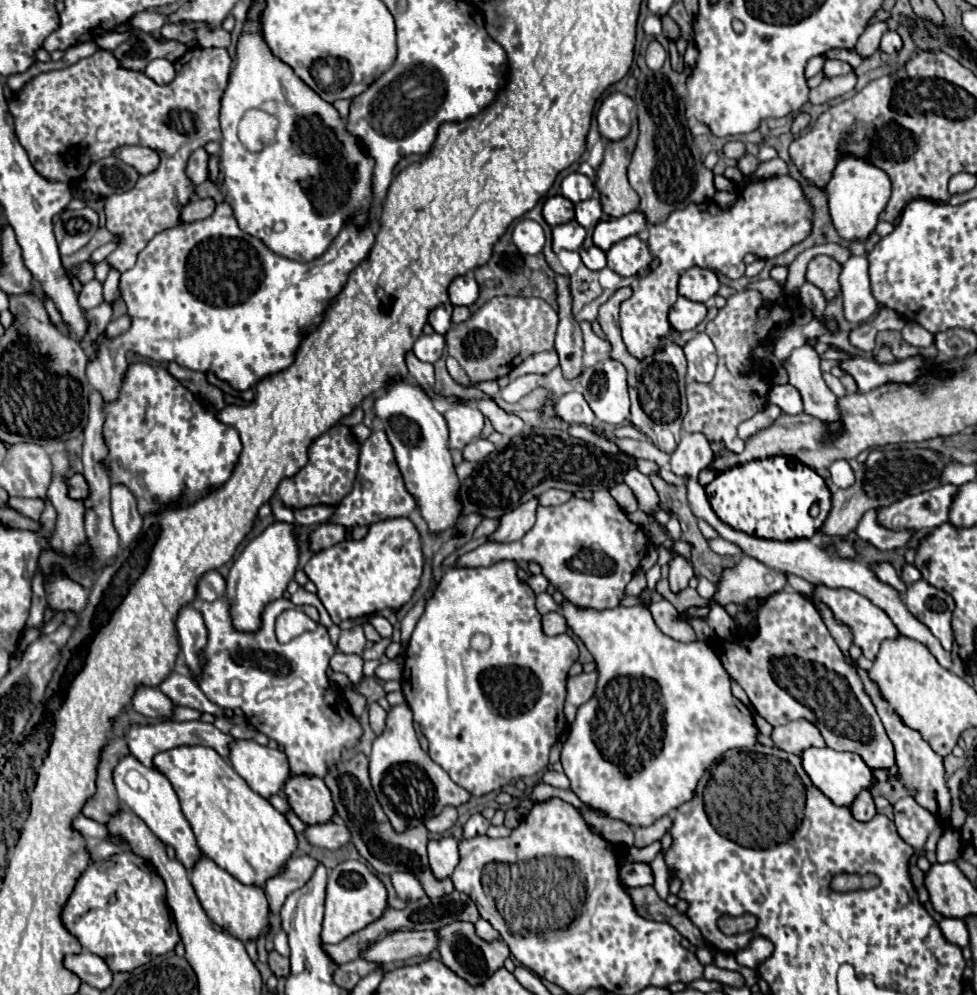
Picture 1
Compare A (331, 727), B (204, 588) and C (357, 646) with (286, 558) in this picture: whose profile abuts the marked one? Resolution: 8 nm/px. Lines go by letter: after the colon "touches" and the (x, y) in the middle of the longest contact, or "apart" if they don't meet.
A: touches (259, 617)
B: touches (226, 586)
C: apart

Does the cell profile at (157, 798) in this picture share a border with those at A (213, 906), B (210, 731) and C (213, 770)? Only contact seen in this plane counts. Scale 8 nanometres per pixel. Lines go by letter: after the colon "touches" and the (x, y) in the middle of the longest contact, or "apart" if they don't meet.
A: touches (195, 862)
B: touches (139, 761)
C: touches (180, 807)

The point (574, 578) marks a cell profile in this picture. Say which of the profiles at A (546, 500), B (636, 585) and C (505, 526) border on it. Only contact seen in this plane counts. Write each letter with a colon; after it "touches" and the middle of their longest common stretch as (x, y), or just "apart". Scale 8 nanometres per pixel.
A: touches (555, 505)
B: touches (627, 583)
C: touches (522, 536)

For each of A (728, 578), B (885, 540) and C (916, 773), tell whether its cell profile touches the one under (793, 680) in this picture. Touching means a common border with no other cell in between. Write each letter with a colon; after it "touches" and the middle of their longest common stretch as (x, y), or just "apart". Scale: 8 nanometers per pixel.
A: touches (773, 594)
B: apart
C: touches (878, 715)

